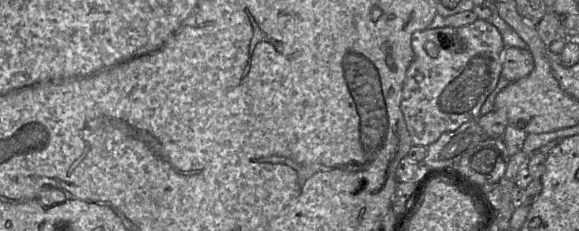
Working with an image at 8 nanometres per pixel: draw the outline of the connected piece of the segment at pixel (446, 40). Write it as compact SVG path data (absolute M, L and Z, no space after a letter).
M478 18L466 26L416 31L412 34L411 45L414 58L403 84L401 111L413 144L429 146L443 133L454 131L463 123L477 120L481 116L481 107L501 76L505 44L495 26Z

